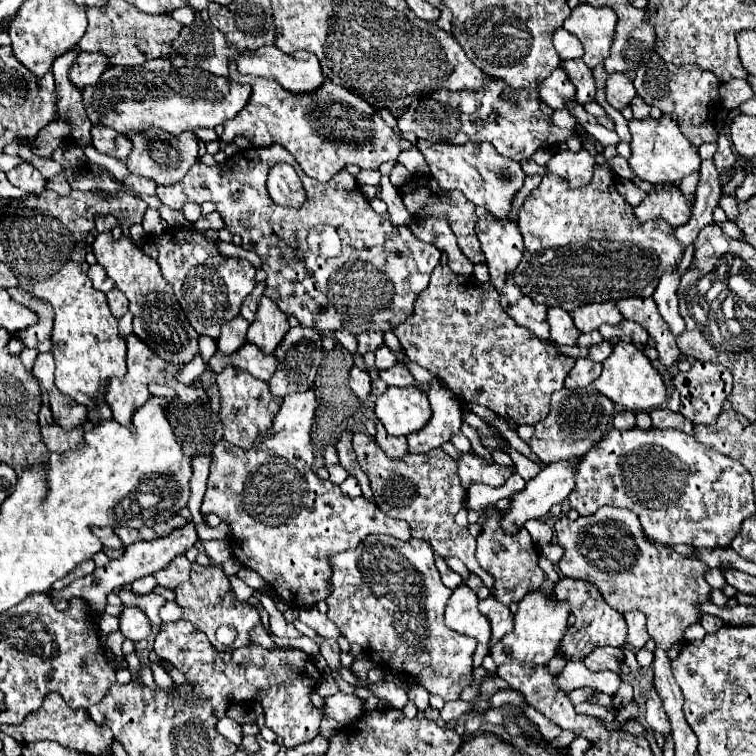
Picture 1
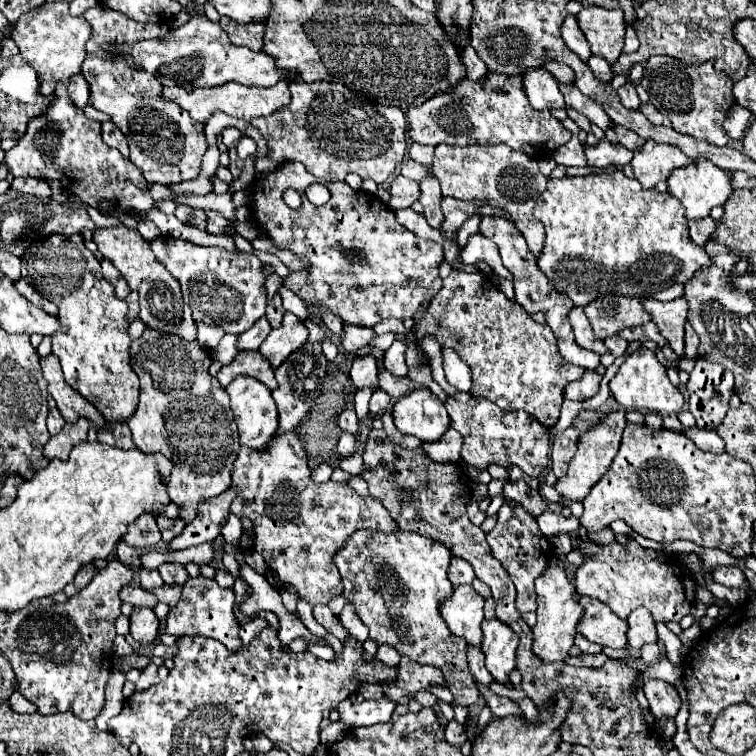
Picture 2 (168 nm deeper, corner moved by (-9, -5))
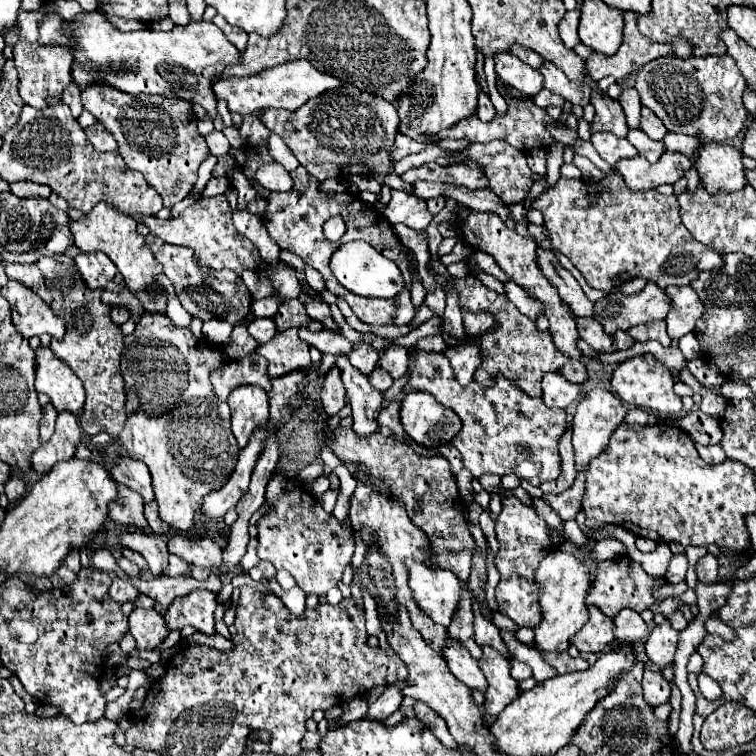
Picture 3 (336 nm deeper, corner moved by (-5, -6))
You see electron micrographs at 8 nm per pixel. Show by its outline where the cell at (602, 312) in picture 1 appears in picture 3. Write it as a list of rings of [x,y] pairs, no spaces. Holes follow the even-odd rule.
[[[649,281],[639,293],[623,295],[615,291],[603,301],[597,301],[593,319],[603,325],[605,333],[613,335],[617,329],[627,331],[639,323],[665,319],[669,305],[671,297],[667,297],[665,289]]]

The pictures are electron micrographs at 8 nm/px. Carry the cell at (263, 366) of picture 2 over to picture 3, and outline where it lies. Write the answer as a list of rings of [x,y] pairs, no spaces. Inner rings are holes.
[[[249,353],[241,359],[233,359],[231,363],[215,369],[211,373],[213,393],[219,401],[227,401],[229,393],[239,385],[257,385],[265,391],[271,391],[271,381],[267,375],[267,359],[259,353]]]

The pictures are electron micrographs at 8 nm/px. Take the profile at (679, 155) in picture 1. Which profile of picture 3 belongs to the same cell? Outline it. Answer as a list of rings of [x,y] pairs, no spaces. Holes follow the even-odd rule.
[[[665,153],[655,165],[651,165],[645,157],[637,155],[631,159],[621,159],[615,169],[623,175],[625,183],[633,191],[655,189],[659,185],[673,185],[677,179],[685,175],[691,167],[691,159],[683,153]]]

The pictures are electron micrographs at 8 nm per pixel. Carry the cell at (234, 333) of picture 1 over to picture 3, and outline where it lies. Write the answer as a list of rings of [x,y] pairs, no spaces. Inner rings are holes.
[[[265,317],[265,319],[255,319],[247,331],[259,341],[259,343],[267,343],[275,333],[277,333],[277,327],[275,327],[275,321]]]

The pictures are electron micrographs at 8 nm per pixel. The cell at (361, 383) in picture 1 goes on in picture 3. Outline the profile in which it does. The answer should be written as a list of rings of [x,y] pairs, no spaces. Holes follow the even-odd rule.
[[[359,341],[353,345],[353,349],[349,351],[349,361],[353,367],[357,367],[363,375],[369,375],[375,365],[377,365],[377,359],[379,359],[379,353],[375,351],[373,345],[365,343],[365,341]]]

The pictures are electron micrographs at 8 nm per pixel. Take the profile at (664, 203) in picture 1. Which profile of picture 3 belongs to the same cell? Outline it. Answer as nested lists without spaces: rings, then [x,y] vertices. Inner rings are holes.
[[[705,143],[699,153],[699,179],[709,193],[739,191],[747,185],[743,153],[727,143]]]

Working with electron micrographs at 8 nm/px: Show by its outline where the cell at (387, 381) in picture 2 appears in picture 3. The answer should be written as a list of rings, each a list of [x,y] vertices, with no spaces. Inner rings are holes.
[[[381,367],[373,369],[373,371],[367,375],[367,379],[369,379],[369,383],[371,383],[375,389],[379,389],[379,391],[389,389],[389,387],[391,387],[391,383],[393,383],[391,375],[387,375],[387,373],[385,373],[385,369],[381,369]]]

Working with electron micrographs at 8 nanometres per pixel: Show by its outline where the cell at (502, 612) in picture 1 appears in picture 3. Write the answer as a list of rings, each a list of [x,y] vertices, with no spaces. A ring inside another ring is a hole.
[[[483,647],[483,657],[479,659],[479,669],[487,679],[483,709],[487,715],[497,717],[517,695],[517,681],[509,675],[511,663],[495,649]]]

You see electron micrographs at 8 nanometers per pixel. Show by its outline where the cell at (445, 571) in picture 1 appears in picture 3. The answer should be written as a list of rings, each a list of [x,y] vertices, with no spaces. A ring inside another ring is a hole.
[[[439,553],[437,563],[441,569],[451,569],[459,579],[469,579],[471,553]]]

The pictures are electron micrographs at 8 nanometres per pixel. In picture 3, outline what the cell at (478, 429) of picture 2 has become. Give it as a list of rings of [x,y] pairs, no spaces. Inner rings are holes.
[[[417,351],[409,361],[409,369],[411,387],[431,393],[441,405],[453,409],[461,417],[463,427],[453,439],[453,445],[461,453],[465,469],[469,469],[473,477],[483,473],[513,473],[535,487],[559,477],[557,445],[565,433],[565,409],[549,409],[539,397],[527,397],[527,393],[515,389],[515,385],[505,377],[495,377],[493,387],[483,387],[477,381],[461,387],[443,353]]]

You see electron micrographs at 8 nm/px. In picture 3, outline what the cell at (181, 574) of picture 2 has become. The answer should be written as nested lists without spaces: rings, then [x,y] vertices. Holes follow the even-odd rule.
[[[121,531],[121,533],[117,533],[117,539],[119,539],[121,547],[129,547],[129,549],[141,553],[147,559],[153,575],[161,575],[163,567],[167,565],[167,557],[169,557],[163,535],[143,533],[143,531],[135,531],[135,533]]]

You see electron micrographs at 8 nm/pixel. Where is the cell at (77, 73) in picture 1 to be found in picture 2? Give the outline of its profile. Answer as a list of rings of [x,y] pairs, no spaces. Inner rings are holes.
[[[75,74],[69,80],[69,96],[71,96],[71,100],[79,108],[85,108],[89,104],[89,100],[87,100],[87,96],[89,96],[89,84],[83,80],[83,74]]]

